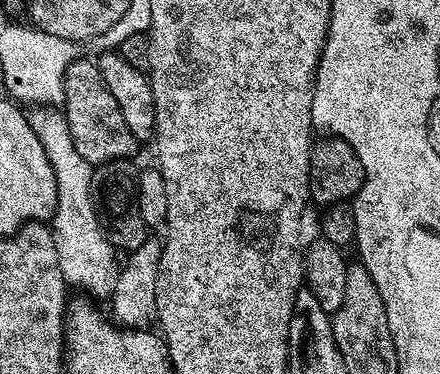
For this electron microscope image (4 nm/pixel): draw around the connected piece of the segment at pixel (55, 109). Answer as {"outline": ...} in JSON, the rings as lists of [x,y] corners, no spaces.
{"outline":[[[35,105],[26,112],[26,116],[33,133],[37,133],[37,141],[41,141],[41,149],[45,149],[45,157],[49,157],[53,165],[57,179],[57,205],[49,226],[57,245],[57,261],[61,261],[63,280],[72,288],[85,287],[92,291],[89,293],[96,300],[106,300],[117,289],[121,263],[115,260],[116,248],[107,240],[91,200],[93,164],[77,153],[77,145],[73,145],[73,133],[69,133],[67,117],[58,106]]]}

